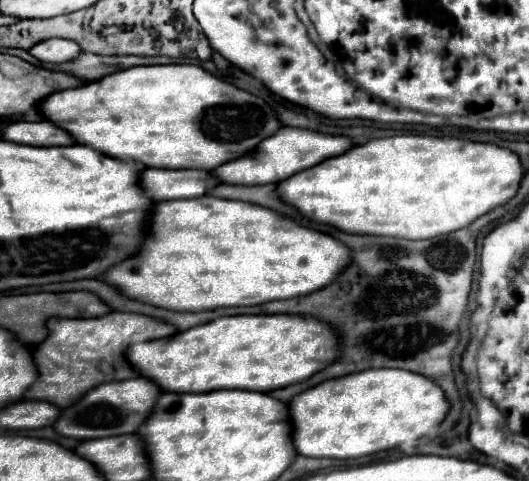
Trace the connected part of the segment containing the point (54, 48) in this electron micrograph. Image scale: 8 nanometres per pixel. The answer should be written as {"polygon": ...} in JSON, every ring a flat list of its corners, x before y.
{"polygon":[[48,39,48,41,42,41,40,45,34,45,30,53,40,61,62,63,76,57,76,53,80,53,80,47,68,39]]}

